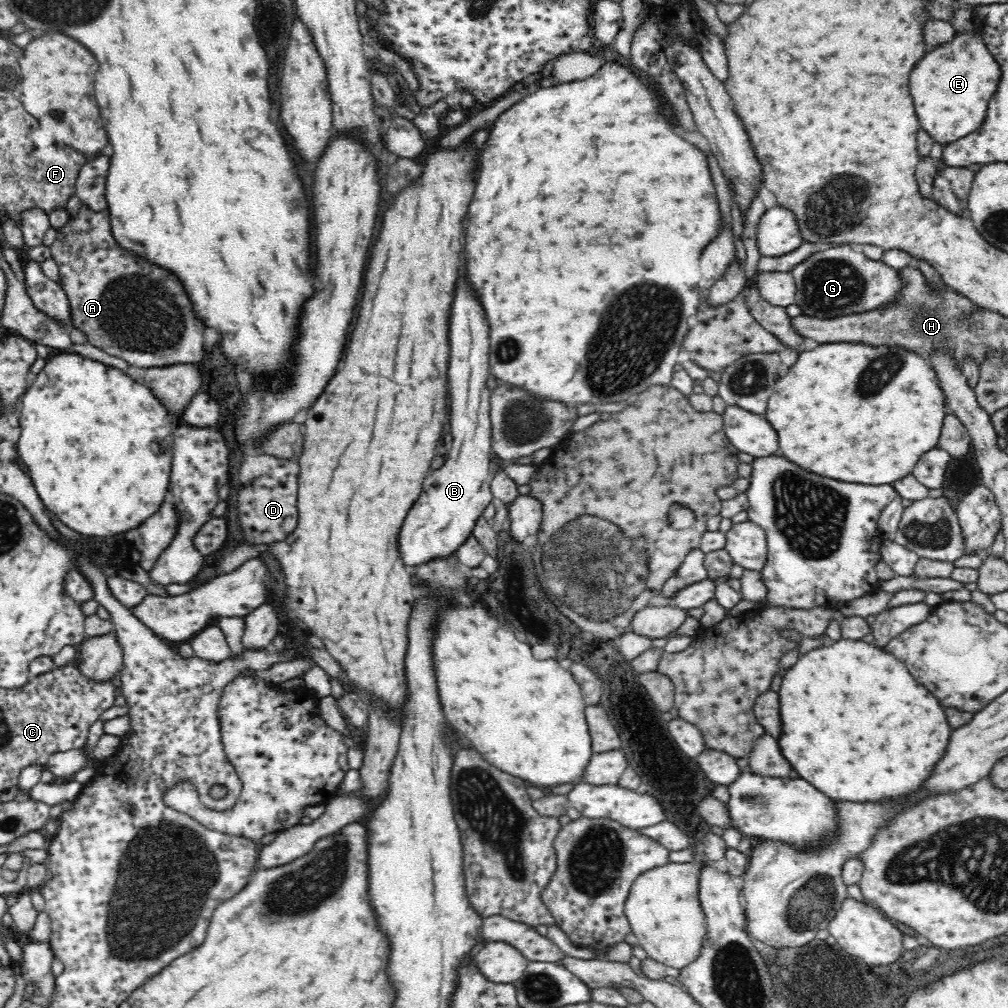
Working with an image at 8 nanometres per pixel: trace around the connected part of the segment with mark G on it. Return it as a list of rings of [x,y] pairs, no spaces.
[[[840,244],[824,251],[812,254],[808,260],[798,264],[791,271],[796,283],[795,305],[799,307],[800,314],[824,320],[824,318],[842,318],[848,314],[864,314],[872,310],[882,310],[896,304],[906,288],[906,281],[902,271],[888,266],[882,260],[872,260],[863,252],[855,252],[849,245]]]

